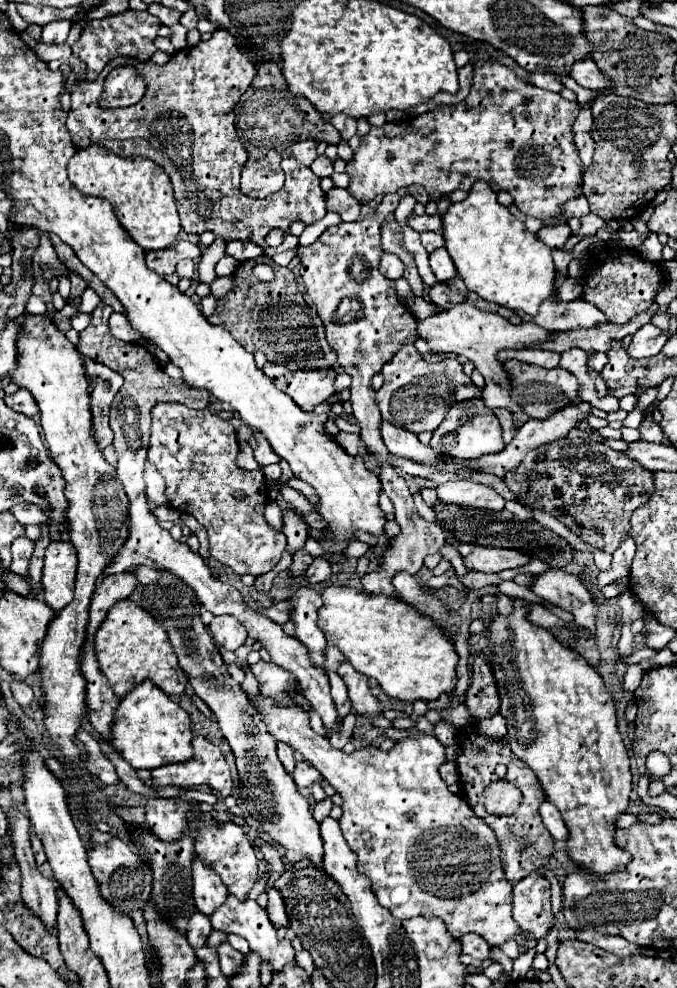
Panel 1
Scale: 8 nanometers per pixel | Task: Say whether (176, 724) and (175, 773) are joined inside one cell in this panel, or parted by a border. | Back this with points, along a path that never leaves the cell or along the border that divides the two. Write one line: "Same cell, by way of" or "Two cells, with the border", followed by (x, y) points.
Two cells, with the border (152, 771), (156, 768), (161, 768), (170, 764), (188, 763), (192, 759), (192, 756), (194, 755), (193, 739), (195, 738), (195, 735)

